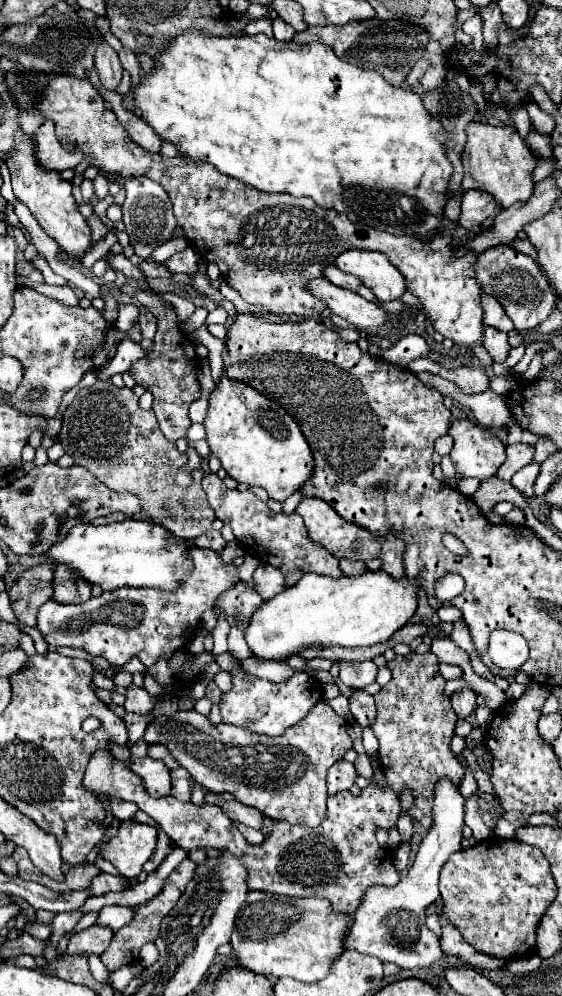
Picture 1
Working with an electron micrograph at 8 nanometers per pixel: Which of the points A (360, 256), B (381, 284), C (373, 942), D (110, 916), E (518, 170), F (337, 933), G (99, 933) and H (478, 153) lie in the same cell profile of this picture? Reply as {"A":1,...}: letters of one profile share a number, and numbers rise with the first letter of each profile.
{"A":1,"B":1,"C":2,"D":3,"E":4,"F":5,"G":6,"H":4}

